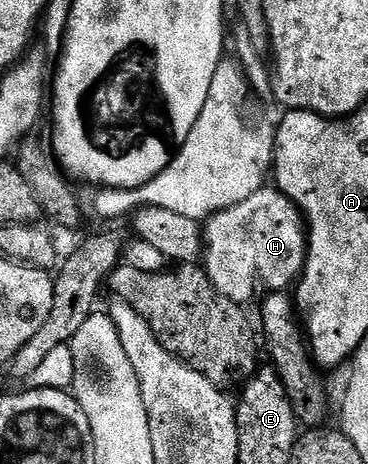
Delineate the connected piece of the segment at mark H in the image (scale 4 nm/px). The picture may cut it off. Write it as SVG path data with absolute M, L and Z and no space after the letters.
M264 188L253 192L249 200L241 200L241 204L206 219L201 266L218 294L248 304L259 286L283 292L298 279L307 259L307 237L305 219L298 206L277 188Z

